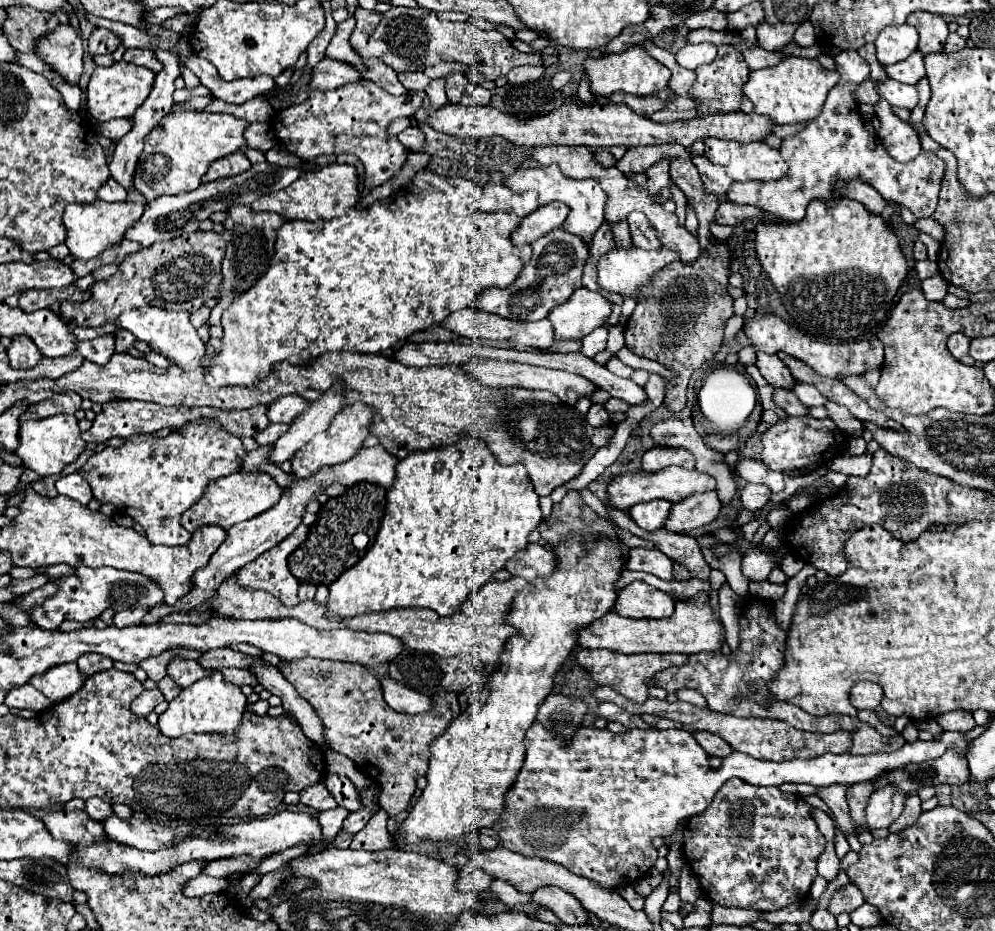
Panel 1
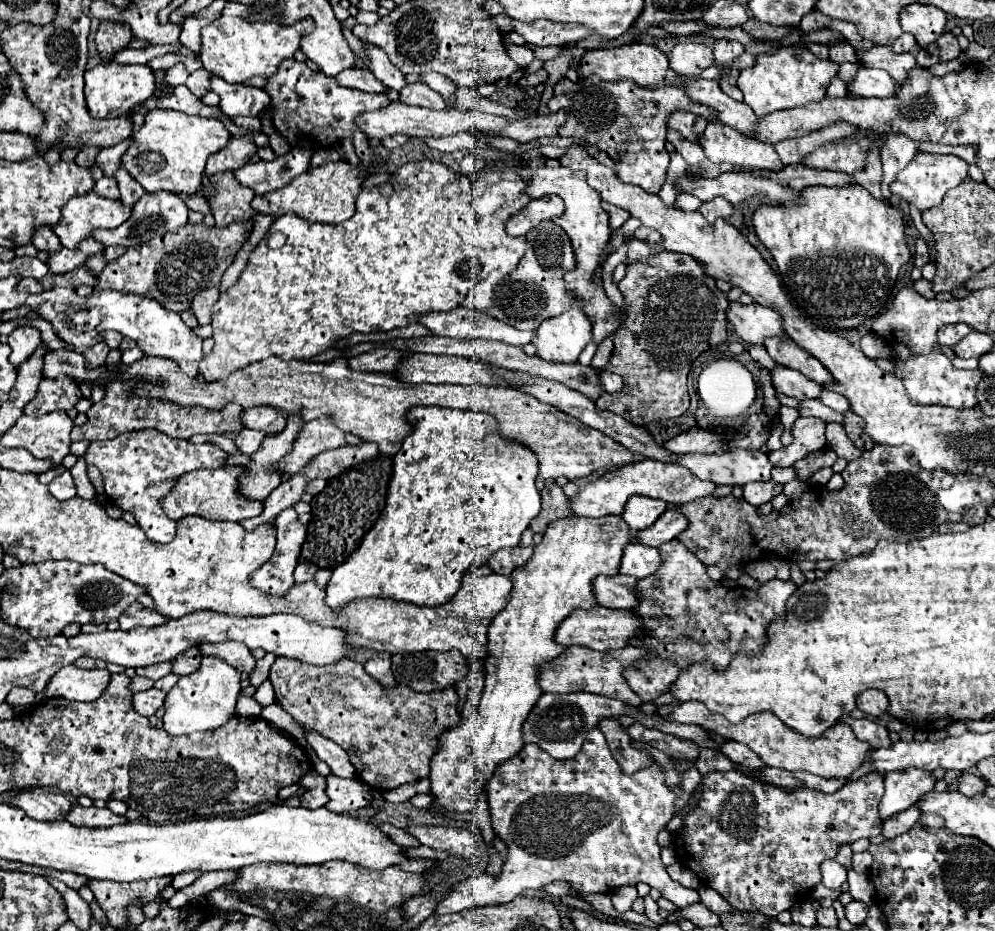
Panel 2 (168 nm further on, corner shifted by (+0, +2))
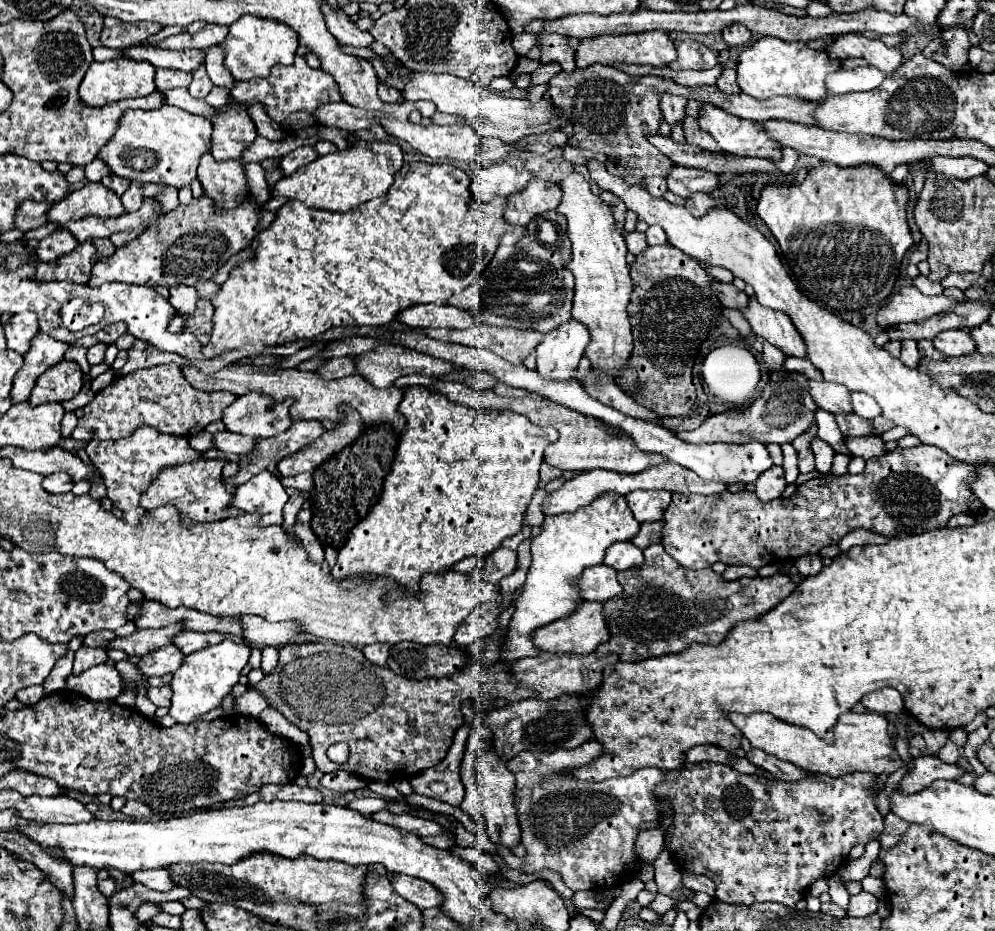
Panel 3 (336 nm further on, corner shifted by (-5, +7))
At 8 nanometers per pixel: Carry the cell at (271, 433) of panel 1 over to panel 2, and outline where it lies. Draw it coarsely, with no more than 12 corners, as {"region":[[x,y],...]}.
{"region":[[241,430],[233,440],[241,454],[253,454],[265,436]]}

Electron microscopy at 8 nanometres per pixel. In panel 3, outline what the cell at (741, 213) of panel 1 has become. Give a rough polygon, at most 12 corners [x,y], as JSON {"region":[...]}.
{"region":[[694,193],[686,209],[696,217],[714,209],[716,201],[708,193]]}

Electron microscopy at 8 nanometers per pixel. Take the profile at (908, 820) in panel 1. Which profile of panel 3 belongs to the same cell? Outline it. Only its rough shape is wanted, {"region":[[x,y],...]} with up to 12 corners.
{"region":[[892,811],[884,817],[882,847],[894,847],[908,823]]}

